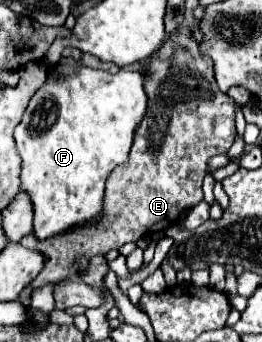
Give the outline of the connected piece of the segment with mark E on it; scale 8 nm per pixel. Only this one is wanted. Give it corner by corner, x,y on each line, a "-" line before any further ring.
172,33
150,57
144,75
150,107
146,107
144,119
138,123
128,161
118,165
106,181
102,219
46,241
38,241
34,235
20,239
22,247
38,251
44,257
44,269
22,289
18,299
26,309
30,293
48,283
64,281
70,275
70,265
80,255
88,259
106,255
110,249
120,249
124,243
138,241
176,223
184,211
202,201
202,179
206,177
208,159
232,147
236,103
218,89
208,59
200,53
192,37

